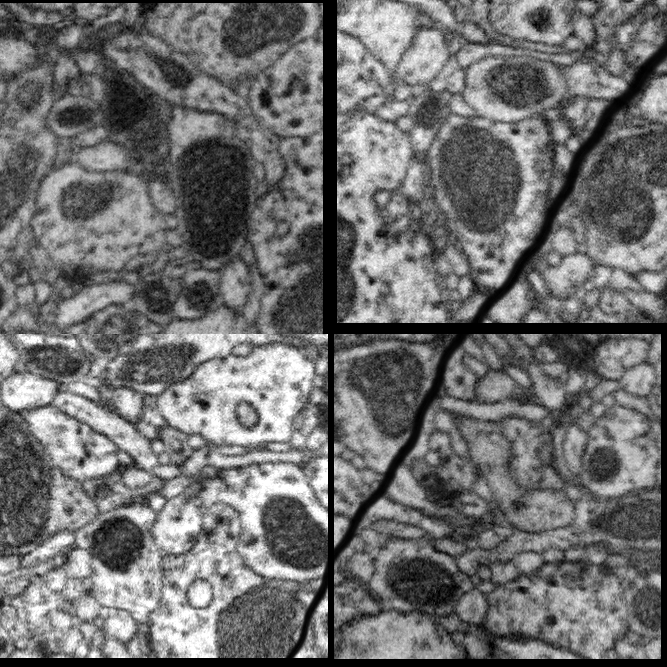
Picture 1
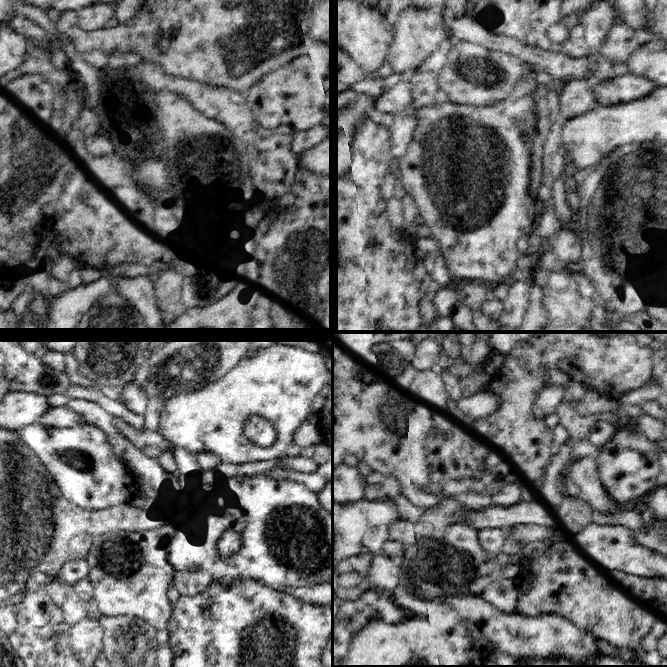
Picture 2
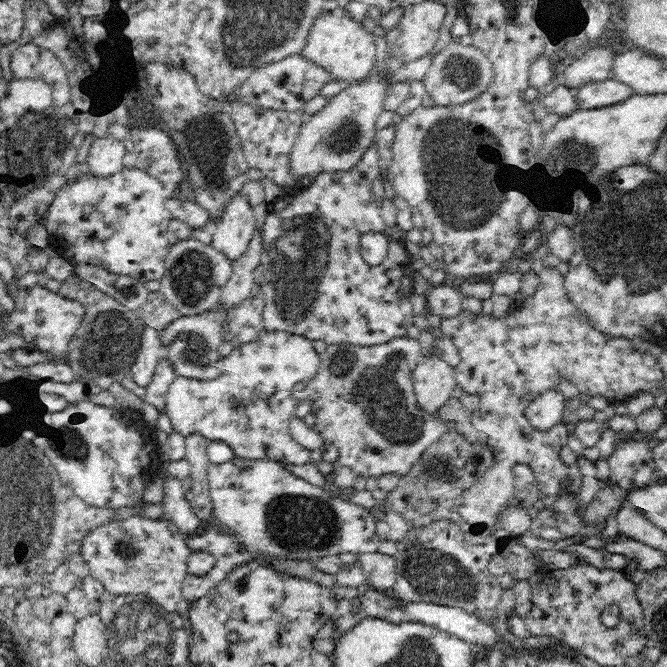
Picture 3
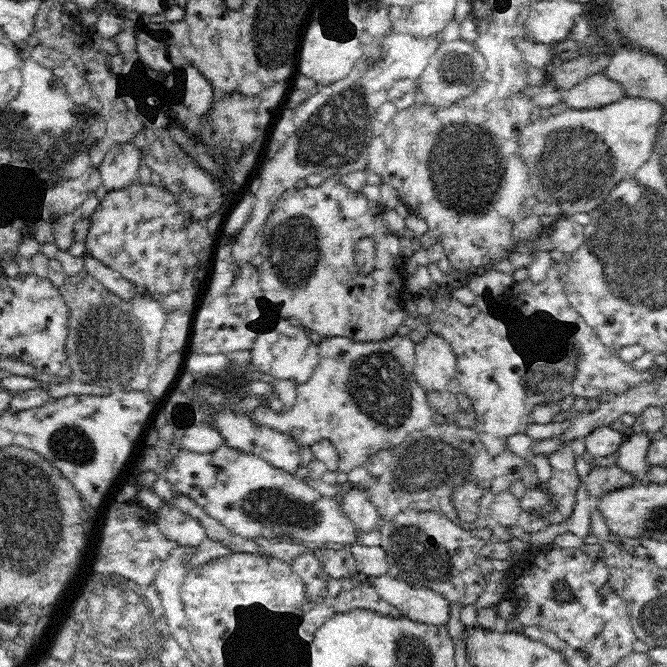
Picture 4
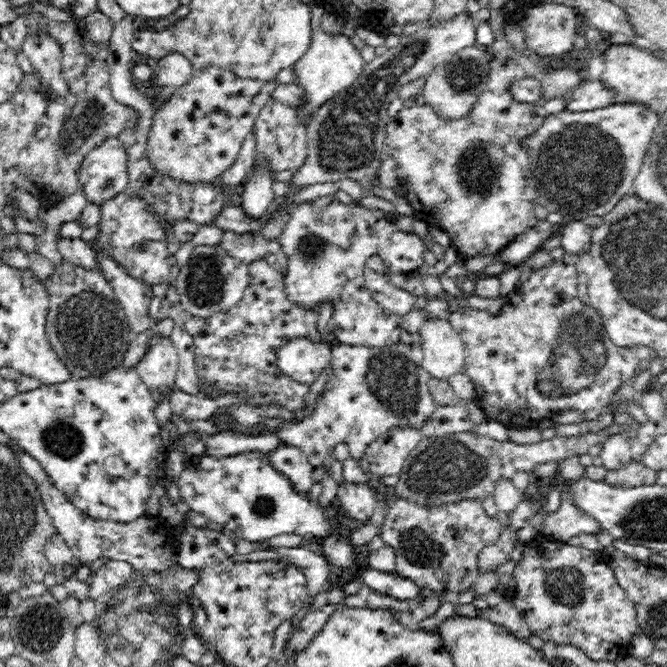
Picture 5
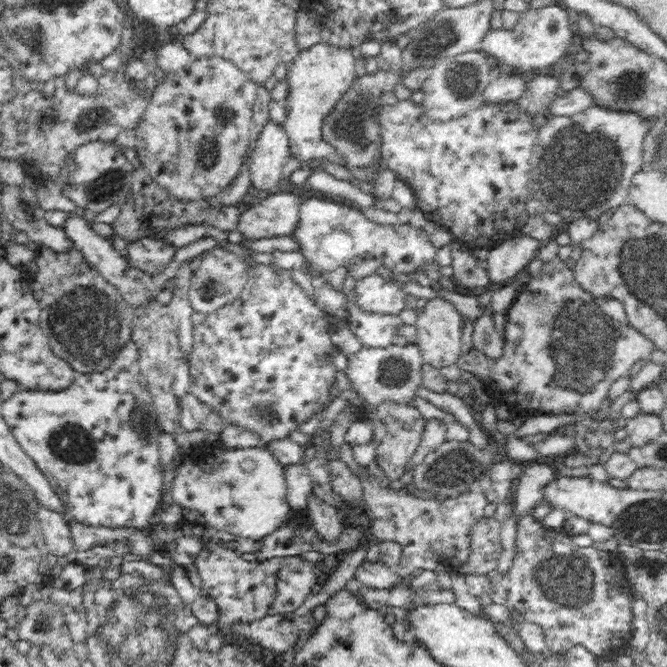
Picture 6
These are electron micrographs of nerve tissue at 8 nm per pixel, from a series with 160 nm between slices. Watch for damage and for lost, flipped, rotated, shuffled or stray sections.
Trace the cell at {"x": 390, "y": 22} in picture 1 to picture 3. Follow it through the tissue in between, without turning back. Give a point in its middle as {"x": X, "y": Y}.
{"x": 344, "y": 46}

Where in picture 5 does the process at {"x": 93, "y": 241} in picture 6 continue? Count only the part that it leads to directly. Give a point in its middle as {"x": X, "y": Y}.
{"x": 143, "y": 309}

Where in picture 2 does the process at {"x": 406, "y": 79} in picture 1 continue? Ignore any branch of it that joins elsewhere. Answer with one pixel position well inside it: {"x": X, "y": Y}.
{"x": 419, "y": 31}

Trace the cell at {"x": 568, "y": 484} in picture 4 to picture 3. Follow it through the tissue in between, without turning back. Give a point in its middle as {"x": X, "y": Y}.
{"x": 511, "y": 361}

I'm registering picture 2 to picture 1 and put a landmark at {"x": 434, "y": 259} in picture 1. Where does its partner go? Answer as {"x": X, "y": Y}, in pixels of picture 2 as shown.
{"x": 415, "y": 258}

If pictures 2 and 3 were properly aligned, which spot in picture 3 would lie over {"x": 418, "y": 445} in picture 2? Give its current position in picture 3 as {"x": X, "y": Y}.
{"x": 419, "y": 473}

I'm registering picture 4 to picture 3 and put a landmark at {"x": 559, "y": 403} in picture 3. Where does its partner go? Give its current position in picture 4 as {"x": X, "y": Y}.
{"x": 560, "y": 404}

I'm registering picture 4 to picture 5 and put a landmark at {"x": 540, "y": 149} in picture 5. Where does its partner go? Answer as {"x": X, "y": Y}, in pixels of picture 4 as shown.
{"x": 534, "y": 146}

